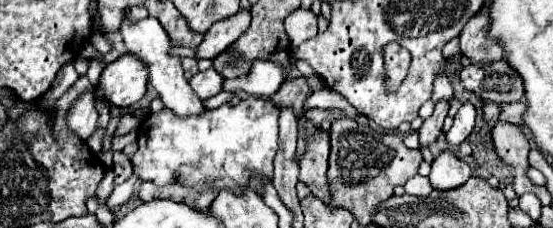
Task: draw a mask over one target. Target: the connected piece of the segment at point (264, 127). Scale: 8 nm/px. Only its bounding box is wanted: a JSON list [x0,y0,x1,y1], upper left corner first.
[130,96,280,196]

